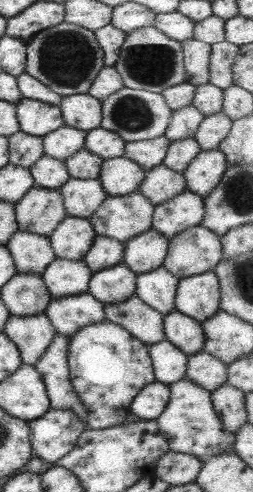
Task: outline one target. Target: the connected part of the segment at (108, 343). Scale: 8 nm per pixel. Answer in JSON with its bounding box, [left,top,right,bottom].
[68,321,155,430]

